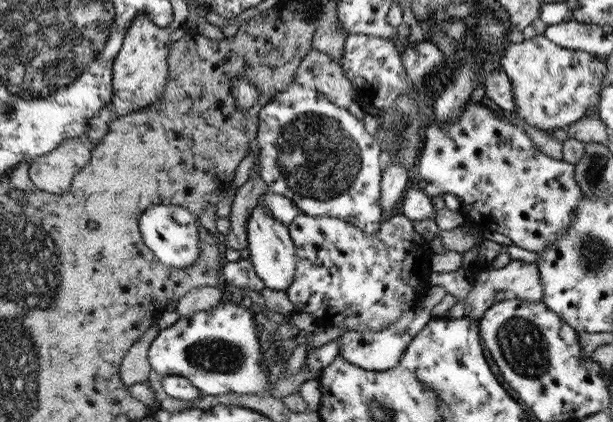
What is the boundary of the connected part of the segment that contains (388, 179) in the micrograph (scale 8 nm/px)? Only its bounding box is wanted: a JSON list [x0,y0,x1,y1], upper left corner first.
[379,163,408,216]

